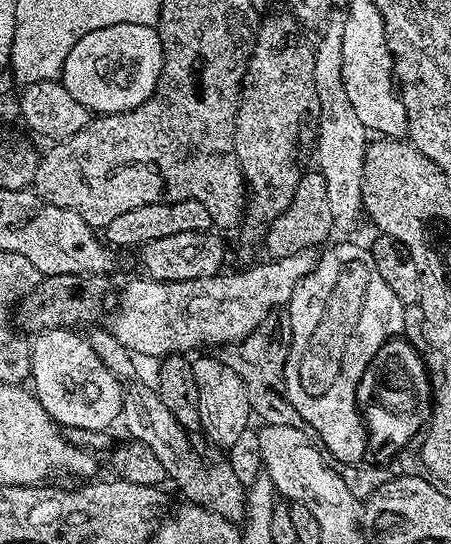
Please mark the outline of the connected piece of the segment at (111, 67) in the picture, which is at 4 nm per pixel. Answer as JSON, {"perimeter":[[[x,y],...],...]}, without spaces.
{"perimeter":[[[108,25],[104,29],[96,29],[76,45],[72,45],[72,53],[68,53],[68,61],[64,61],[64,69],[60,76],[60,81],[80,105],[84,105],[87,112],[98,115],[115,115],[121,111],[134,111],[148,97],[152,95],[158,84],[158,78],[162,72],[162,46],[160,37],[154,27],[148,25]]]}

